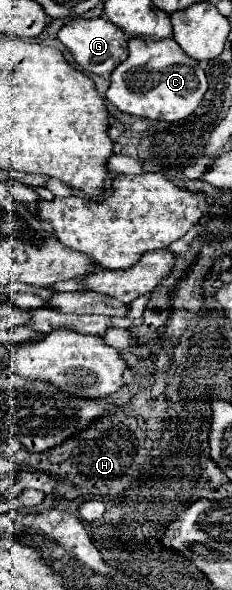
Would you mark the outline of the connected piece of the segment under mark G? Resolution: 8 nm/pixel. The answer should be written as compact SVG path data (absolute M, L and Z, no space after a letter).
M98 17L98 19L72 19L58 31L58 39L70 49L74 61L82 67L82 71L94 75L110 75L116 65L120 65L128 57L128 37L116 27L112 21Z

